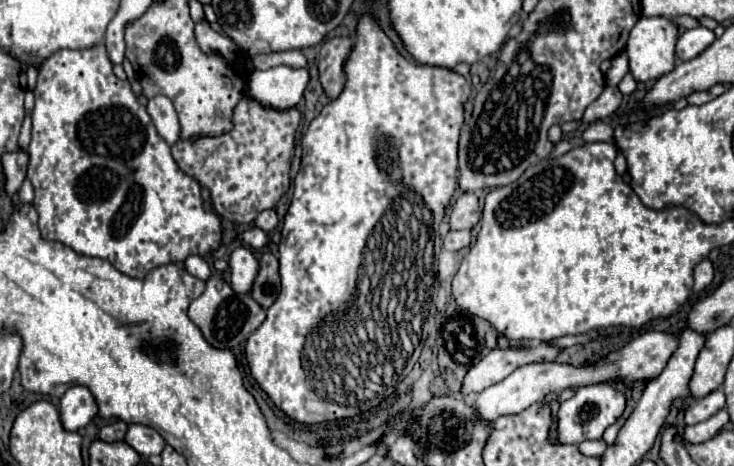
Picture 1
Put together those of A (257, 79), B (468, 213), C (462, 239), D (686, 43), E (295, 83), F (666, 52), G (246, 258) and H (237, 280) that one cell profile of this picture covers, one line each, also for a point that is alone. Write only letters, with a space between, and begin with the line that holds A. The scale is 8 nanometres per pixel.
A E
B
C
D
F
G H

